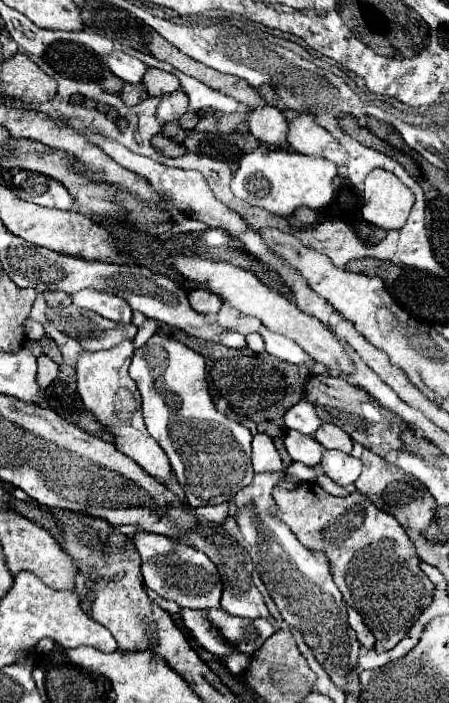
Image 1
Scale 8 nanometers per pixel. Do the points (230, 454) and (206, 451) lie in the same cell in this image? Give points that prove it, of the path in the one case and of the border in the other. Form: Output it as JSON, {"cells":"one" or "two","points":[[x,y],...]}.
{"cells":"one","points":[[218,449]]}

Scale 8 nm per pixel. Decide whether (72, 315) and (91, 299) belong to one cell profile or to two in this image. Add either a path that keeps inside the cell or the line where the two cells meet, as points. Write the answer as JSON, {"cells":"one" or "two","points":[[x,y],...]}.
{"cells":"two","points":[[73,304],[79,306],[79,308],[97,312],[99,316],[112,320],[117,324],[125,325],[132,323]]}

